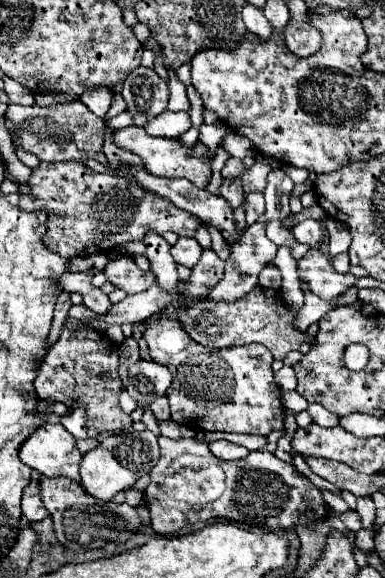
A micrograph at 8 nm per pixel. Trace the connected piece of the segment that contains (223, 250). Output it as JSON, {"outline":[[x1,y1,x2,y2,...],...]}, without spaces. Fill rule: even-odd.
{"outline":[[204,224,212,239,212,249,216,252,216,254,224,261,226,261,230,256,230,245,224,241,220,231,214,228,210,224]]}

